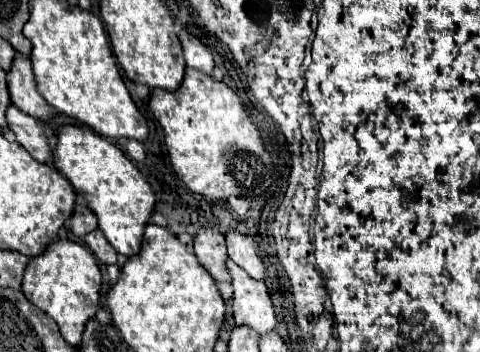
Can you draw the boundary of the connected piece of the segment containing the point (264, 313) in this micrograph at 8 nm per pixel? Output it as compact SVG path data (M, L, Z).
M228 260L228 270L232 274L232 288L234 288L232 310L236 326L250 326L258 334L272 332L278 320L266 284L250 278L232 260Z

